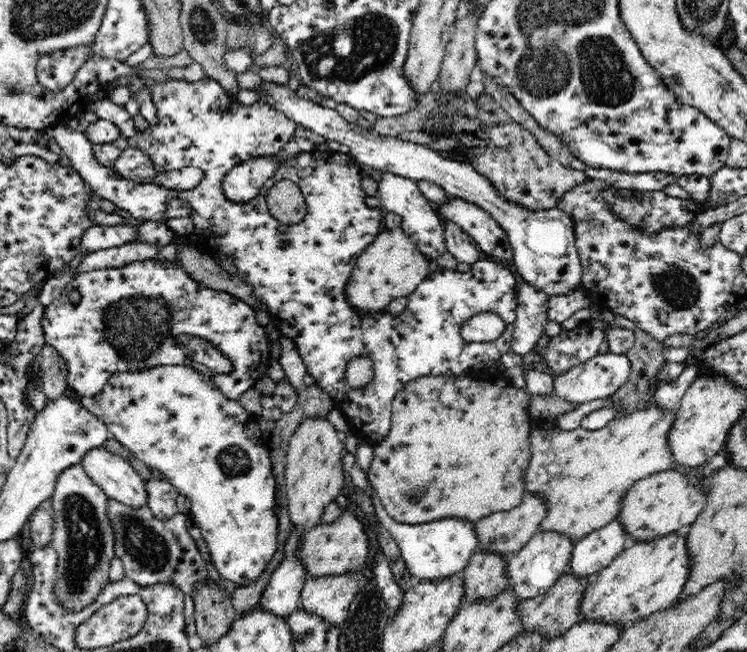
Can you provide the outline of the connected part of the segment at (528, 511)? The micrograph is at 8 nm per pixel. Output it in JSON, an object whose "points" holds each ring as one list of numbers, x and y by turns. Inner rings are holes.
{"points":[[526,493,520,505,510,511,496,512,475,522,478,550,507,556,519,552,540,531,540,524,548,514,548,504,536,494]]}

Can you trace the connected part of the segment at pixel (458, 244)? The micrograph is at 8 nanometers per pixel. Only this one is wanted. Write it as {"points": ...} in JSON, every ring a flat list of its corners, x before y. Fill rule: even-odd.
{"points":[[450,220,443,223,445,232,445,245,448,252,451,252,458,262,474,264,484,254,476,247,476,244,462,228]]}

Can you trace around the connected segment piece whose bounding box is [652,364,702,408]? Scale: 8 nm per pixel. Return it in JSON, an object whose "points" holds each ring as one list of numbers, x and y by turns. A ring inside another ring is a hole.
{"points":[[687,364,676,380,660,381,653,388,653,400,655,404,663,405,663,408,674,408,681,402,683,394,688,387,699,377,702,376,699,366]]}

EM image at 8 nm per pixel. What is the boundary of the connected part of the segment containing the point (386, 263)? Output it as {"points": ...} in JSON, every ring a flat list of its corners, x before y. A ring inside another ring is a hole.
{"points":[[401,227,379,233,371,245,357,258,347,282,347,301,359,312,380,312,392,300,408,297,428,276,431,261,419,251,418,244]]}

